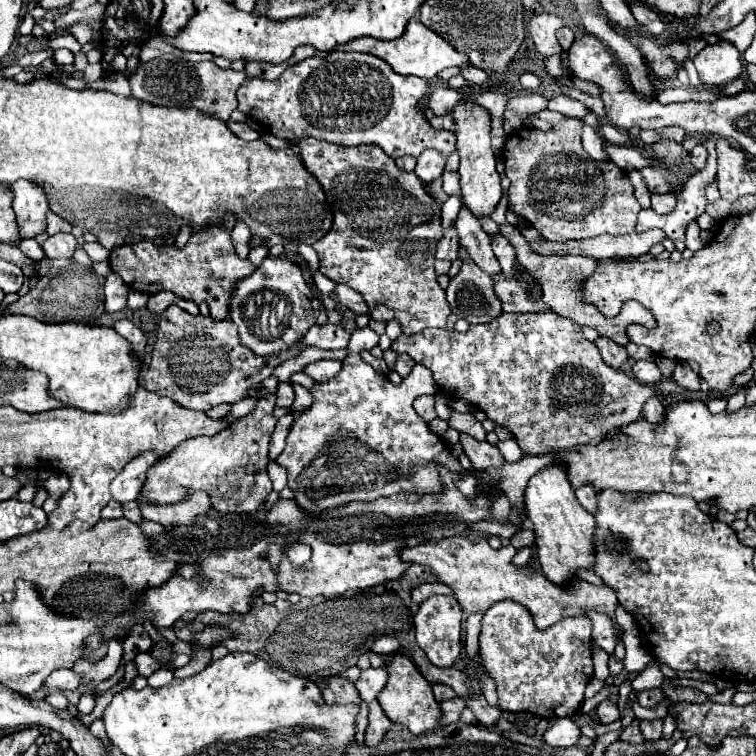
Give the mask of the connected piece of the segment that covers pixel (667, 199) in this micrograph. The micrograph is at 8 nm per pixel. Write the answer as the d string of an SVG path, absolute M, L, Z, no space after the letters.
M673 193L667 195L651 195L651 209L657 213L671 213L677 205L677 197Z

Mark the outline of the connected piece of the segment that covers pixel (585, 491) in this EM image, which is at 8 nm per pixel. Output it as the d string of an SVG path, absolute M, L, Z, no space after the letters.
M585 485L585 487L579 487L577 491L575 491L575 495L577 495L577 501L581 503L581 507L585 509L585 511L589 511L589 513L597 513L597 495L595 495L595 491L591 491L591 485Z

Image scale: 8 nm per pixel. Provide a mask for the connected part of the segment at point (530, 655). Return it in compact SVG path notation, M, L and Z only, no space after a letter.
M497 601L491 605L481 619L481 635L479 635L479 651L483 657L483 665L489 675L497 683L499 705L505 711L519 713L531 711L533 715L553 721L559 717L571 717L579 711L585 695L585 687L593 677L591 663L591 621L587 617L565 617L551 625L545 631L539 631L533 623L529 609L525 609L517 601Z

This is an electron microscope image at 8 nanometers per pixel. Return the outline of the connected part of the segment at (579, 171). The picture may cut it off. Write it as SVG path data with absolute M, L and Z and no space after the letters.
M565 119L551 131L523 127L505 141L505 175L511 179L507 191L507 209L523 217L531 227L551 241L589 239L601 233L627 235L635 231L639 201L623 169L613 161L591 159L581 145L581 127L577 119Z

